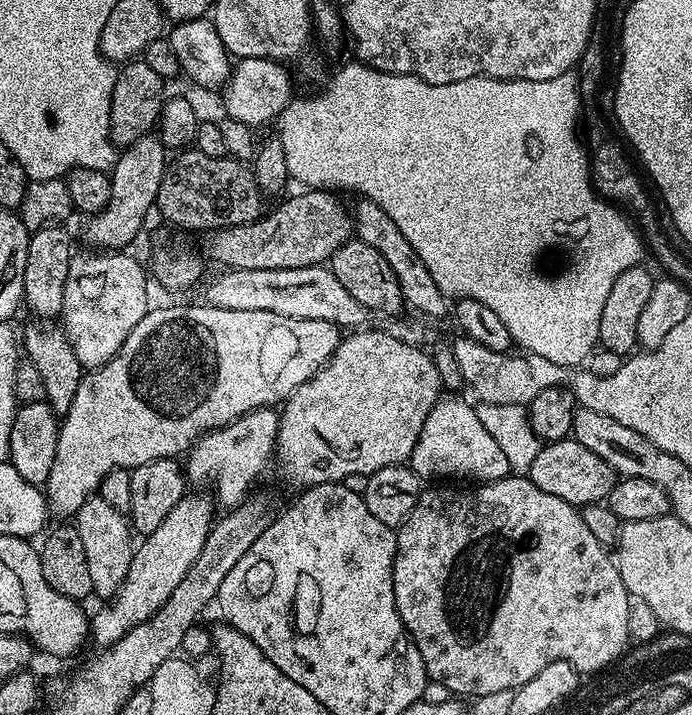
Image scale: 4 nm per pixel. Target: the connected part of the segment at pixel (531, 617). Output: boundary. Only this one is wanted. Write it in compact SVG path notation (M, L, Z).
M509 474L500 480L489 480L487 482L477 483L475 486L456 486L460 488L444 488L448 486L428 486L423 489L418 498L418 506L414 506L414 510L408 515L405 524L400 525L396 532L396 561L394 562L394 602L398 606L398 614L402 618L404 628L408 631L408 636L418 646L418 654L422 654L422 662L428 671L428 679L434 682L442 682L448 686L452 694L460 698L475 698L482 694L494 694L498 690L515 690L523 686L526 682L530 682L530 678L534 678L534 674L538 674L538 670L543 670L550 662L570 662L570 666L574 666L576 671L581 674L599 674L605 668L611 668L621 656L624 655L629 647L628 627L626 626L628 616L628 591L622 582L622 574L620 573L620 565L614 559L609 549L602 542L598 542L598 538L594 538L590 526L586 526L583 511L577 505L570 502L562 502L562 498L554 498L554 494L546 494L546 490L538 490L538 486L534 486L534 482L529 480L524 474Z

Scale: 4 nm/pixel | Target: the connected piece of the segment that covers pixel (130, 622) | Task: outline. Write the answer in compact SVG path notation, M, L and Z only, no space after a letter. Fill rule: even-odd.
M186 494L166 514L166 522L158 526L158 530L147 533L144 540L135 545L130 570L126 574L126 582L116 591L116 595L107 601L104 609L90 620L90 636L96 639L100 646L107 646L118 642L134 626L146 622L159 608L174 594L178 582L190 566L194 566L194 558L202 554L202 546L206 546L206 538L210 534L214 523L214 500L211 495L192 496Z

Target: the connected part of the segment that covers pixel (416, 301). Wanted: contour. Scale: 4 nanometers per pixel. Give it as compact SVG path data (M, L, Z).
M367 198L361 199L361 201L356 212L354 208L355 235L357 239L366 242L366 246L374 246L374 250L378 250L378 254L382 254L382 258L386 258L386 262L390 262L390 270L394 270L394 275L398 278L398 286L402 286L405 305L409 309L417 308L421 312L421 314L419 313L421 317L444 316L447 312L449 315L449 297L444 296L442 290L438 290L438 282L434 282L430 270L426 270L426 262L422 262L422 258L418 258L418 250L414 250L414 246L410 246L410 242L406 242L406 238L403 237L398 226L391 221L390 216L380 206Z

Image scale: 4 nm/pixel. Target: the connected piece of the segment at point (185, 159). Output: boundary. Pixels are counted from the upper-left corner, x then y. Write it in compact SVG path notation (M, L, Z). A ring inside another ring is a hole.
M184 150L176 161L169 163L164 170L162 186L158 186L158 198L154 207L162 214L169 225L176 228L189 228L192 232L211 233L221 228L233 228L239 224L252 224L265 215L265 193L261 192L258 182L254 182L254 174L247 163L223 155L207 156L195 150Z

